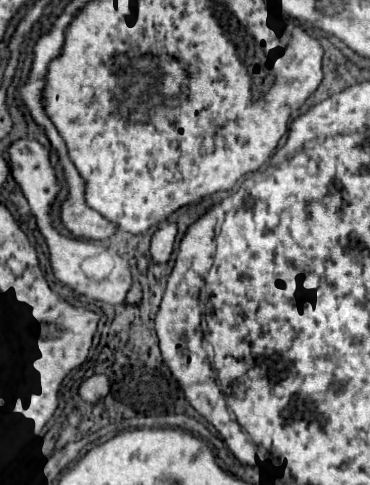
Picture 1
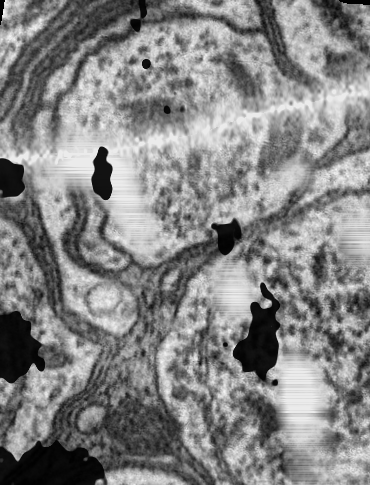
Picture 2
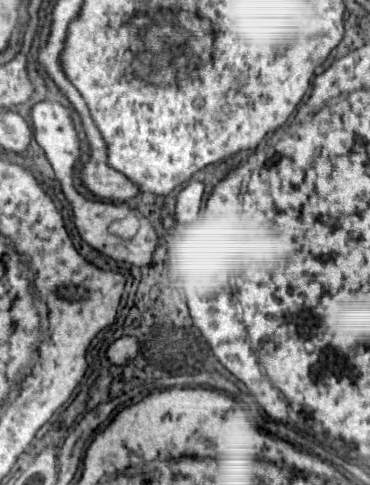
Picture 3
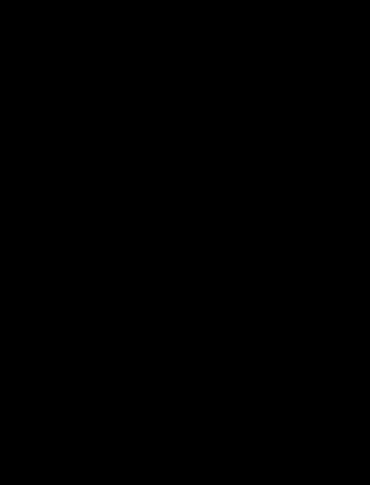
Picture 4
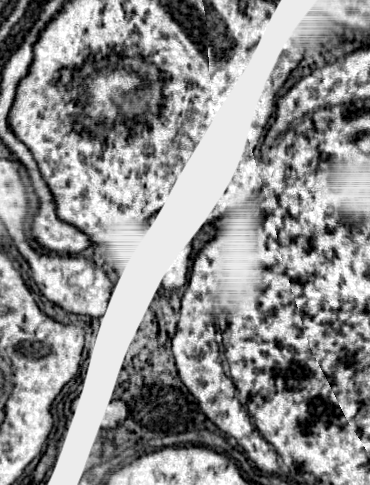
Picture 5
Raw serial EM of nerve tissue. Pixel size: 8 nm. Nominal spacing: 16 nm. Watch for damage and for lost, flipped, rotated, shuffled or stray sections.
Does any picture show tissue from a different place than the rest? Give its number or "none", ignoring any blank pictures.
none

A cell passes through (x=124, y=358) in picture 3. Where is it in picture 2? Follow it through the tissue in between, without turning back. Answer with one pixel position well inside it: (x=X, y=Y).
(x=93, y=419)

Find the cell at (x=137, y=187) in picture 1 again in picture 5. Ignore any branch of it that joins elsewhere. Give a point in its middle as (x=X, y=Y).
(x=218, y=39)

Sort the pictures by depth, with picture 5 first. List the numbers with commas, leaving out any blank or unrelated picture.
5, 3, 1, 2

